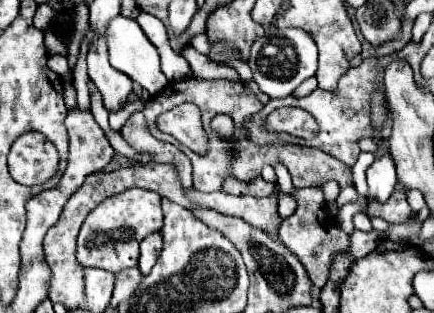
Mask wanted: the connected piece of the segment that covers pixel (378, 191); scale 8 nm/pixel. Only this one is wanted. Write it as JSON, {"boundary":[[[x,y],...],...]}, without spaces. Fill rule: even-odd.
{"boundary":[[[391,156],[375,158],[375,162],[367,168],[367,182],[369,182],[369,196],[379,202],[385,202],[393,194],[397,186],[397,176]]]}

